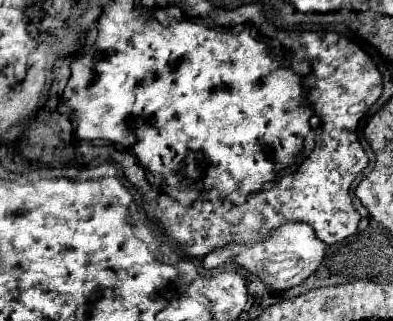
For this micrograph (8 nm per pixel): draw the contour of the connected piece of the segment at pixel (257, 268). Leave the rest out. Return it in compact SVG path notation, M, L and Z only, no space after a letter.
M287 223L287 225L281 225L279 229L275 229L271 233L271 237L267 237L261 243L229 245L229 247L217 249L205 257L205 263L225 265L225 263L229 263L229 259L233 263L239 263L239 257L241 257L243 269L247 269L251 275L257 275L257 279L261 279L271 289L285 291L285 289L291 289L291 287L303 283L309 275L313 275L321 267L323 257L325 257L325 249L327 249L327 245L317 239L311 225Z

